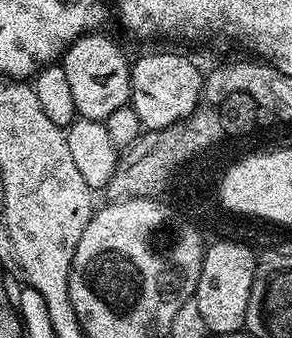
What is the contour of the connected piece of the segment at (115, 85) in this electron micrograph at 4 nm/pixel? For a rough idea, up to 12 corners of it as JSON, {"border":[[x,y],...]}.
{"border":[[98,30],[59,61],[82,120],[130,103],[130,57]]}

